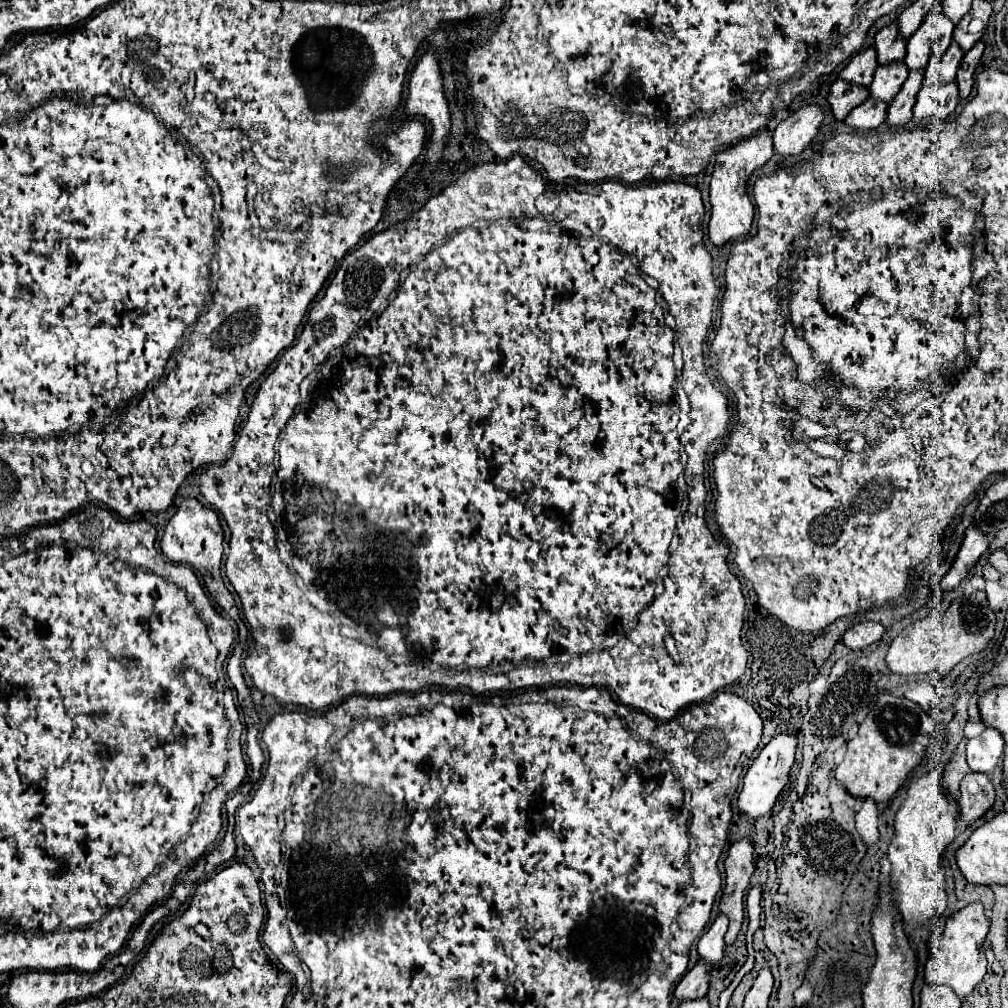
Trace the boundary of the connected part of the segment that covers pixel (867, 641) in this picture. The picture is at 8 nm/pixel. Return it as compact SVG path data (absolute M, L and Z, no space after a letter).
M864 621L864 623L856 623L852 625L844 637L842 637L842 643L848 647L848 649L864 649L864 647L870 647L874 643L878 643L884 635L884 627L880 623L874 623L874 621Z

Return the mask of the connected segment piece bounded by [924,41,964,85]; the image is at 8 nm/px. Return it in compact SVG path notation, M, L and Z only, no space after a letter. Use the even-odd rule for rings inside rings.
M952 41L950 47L944 51L944 55L938 61L938 71L932 73L932 75L928 75L928 71L926 71L924 85L928 85L928 83L948 83L948 81L954 81L962 57L964 57L964 53L962 53L960 45L956 41Z

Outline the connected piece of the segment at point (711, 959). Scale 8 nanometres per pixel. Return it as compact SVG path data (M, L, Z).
M718 915L716 921L706 929L706 933L698 941L698 955L706 959L706 963L718 963L724 951L724 933L728 929L726 915Z

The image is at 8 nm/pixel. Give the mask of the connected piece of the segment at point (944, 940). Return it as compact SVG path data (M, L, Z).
M974 901L966 905L964 909L952 913L946 919L946 927L942 937L938 937L932 945L930 961L926 963L924 977L928 983L934 985L948 985L954 989L958 997L966 997L972 993L972 989L984 979L986 975L986 953L984 953L984 939L990 929L990 919L984 913L984 907L980 901Z

